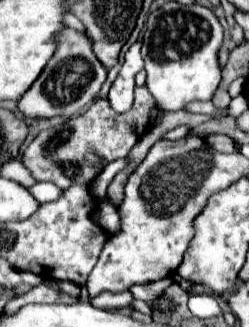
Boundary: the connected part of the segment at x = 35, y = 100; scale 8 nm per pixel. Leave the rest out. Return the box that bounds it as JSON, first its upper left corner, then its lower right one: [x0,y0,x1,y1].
[18,28,106,118]

